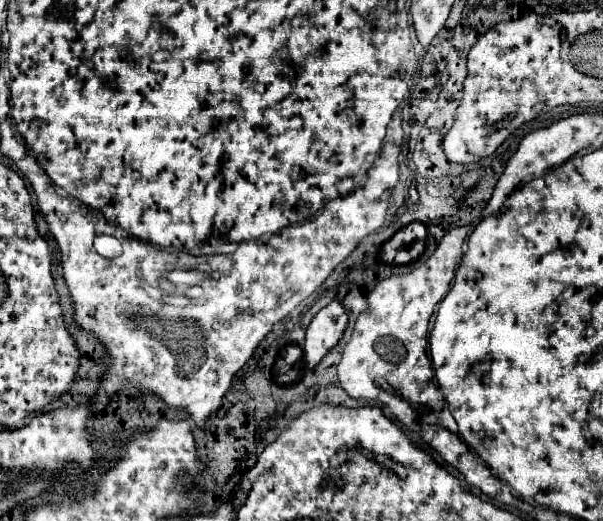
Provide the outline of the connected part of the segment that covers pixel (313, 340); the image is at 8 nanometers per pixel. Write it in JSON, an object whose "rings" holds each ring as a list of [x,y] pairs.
{"rings":[[[339,301],[329,303],[313,317],[303,347],[303,359],[307,369],[313,369],[321,363],[321,359],[339,343],[345,327],[347,313]]]}

